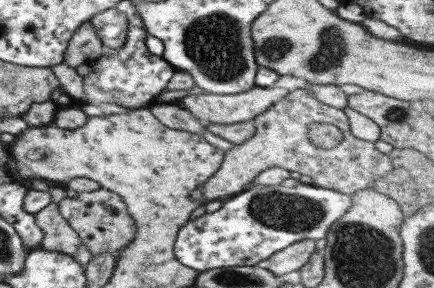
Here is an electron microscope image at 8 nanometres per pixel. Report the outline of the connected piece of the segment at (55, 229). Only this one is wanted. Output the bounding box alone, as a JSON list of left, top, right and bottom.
[33,202,91,266]

